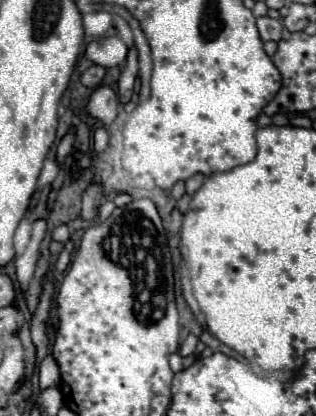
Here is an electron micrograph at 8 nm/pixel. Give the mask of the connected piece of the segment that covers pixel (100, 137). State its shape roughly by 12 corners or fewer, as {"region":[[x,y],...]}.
{"region":[[105,128],[95,130],[93,152],[101,154],[107,148],[109,140]]}

